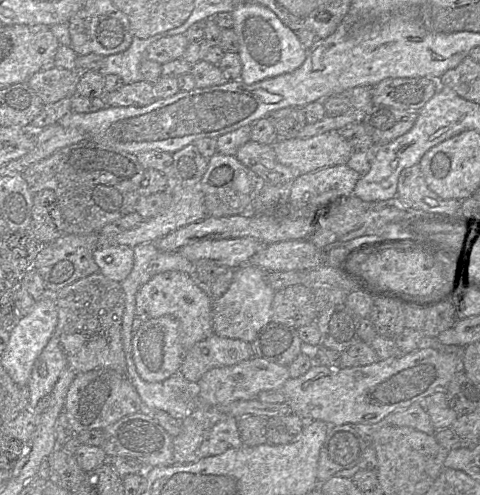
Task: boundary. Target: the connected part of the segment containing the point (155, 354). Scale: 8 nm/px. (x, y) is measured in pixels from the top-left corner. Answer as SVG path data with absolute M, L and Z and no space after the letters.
M171 316L147 320L132 336L132 357L139 376L148 383L162 382L179 373L184 357L179 322Z

